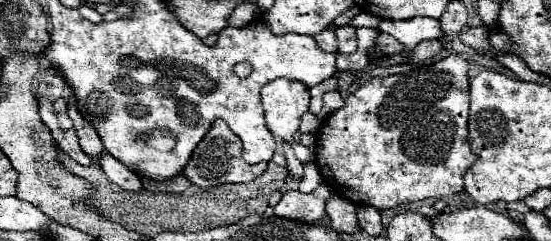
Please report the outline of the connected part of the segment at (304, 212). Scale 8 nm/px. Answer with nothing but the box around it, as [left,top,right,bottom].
[275,183,333,225]

